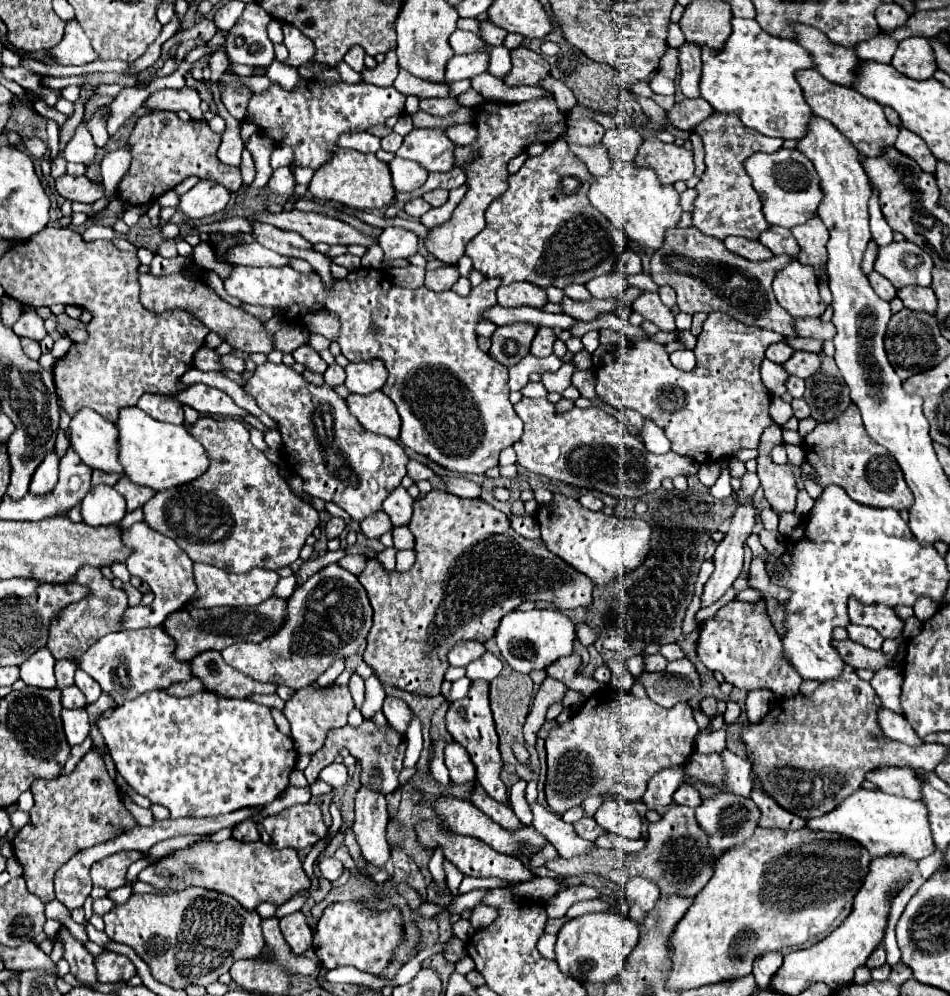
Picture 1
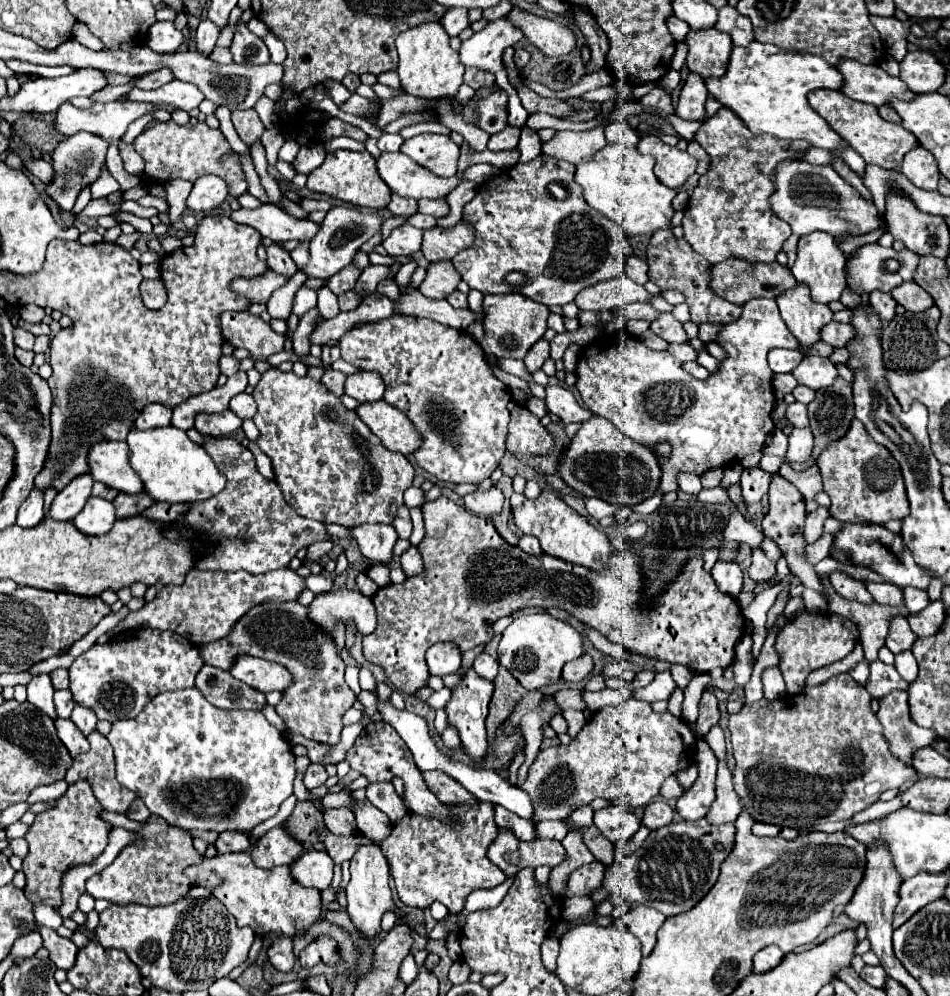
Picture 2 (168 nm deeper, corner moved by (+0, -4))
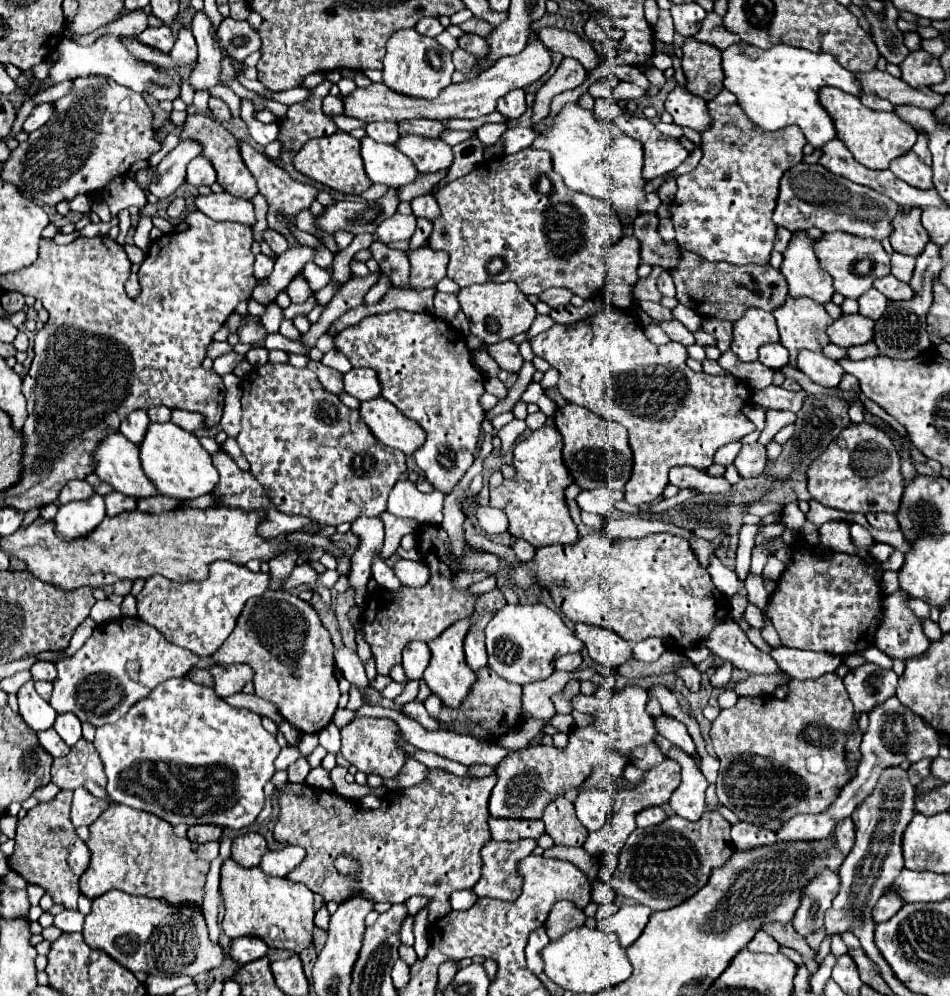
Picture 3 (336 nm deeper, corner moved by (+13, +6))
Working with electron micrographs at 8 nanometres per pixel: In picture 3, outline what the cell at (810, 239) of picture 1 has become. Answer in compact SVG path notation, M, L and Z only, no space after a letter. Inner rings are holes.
M795 232L783 256L781 274L789 284L791 298L805 296L821 306L831 302L835 290L831 286L829 272L819 268L811 238L807 238L803 232Z

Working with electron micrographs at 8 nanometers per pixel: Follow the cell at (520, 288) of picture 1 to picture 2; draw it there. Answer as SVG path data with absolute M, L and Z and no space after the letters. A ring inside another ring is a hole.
M498 294L484 296L484 340L480 342L486 354L494 354L496 358L516 358L522 360L530 346L538 342L546 332L548 308L538 304L522 294Z

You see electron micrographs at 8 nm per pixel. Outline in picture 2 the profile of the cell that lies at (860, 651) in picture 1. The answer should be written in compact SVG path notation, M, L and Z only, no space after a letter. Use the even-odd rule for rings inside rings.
M804 612L796 618L792 618L780 632L774 644L774 650L780 656L780 670L786 682L786 688L790 694L798 694L804 688L804 680L806 676L820 668L820 666L828 666L832 662L842 660L846 654L849 654L855 643L860 639L860 631L857 624L846 618L836 618L834 614L826 614L826 616L816 616L810 612Z

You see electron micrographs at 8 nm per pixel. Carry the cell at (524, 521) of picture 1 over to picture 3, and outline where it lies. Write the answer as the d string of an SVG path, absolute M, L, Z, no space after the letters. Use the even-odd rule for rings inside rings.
M517 540L515 546L513 546L513 550L515 550L515 554L517 554L517 558L521 562L529 562L535 556L535 548L529 542L525 542L525 540Z

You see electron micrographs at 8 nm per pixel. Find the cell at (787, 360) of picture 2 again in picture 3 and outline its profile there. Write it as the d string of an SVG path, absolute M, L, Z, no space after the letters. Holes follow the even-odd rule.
M779 342L777 344L765 344L759 348L759 362L771 370L779 370L779 368L787 366L789 352Z

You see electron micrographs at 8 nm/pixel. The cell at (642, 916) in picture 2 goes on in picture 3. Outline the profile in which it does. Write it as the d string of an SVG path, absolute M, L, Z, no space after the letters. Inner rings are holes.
M639 904L637 906L623 906L613 916L603 920L603 924L599 922L597 928L601 932L617 934L621 946L631 946L641 936L643 928L649 922L649 916L651 916L651 910L647 906L639 906Z

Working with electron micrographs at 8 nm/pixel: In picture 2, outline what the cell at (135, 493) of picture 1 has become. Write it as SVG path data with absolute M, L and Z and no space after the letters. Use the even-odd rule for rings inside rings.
M120 492L114 498L114 506L116 506L116 516L118 518L138 516L142 510L146 510L152 504L154 504L154 500L146 492L140 492L140 494L124 494L124 492Z

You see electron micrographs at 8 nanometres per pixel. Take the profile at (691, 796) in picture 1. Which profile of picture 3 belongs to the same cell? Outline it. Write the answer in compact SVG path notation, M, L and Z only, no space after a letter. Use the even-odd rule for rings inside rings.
M671 746L667 752L669 758L675 758L681 768L683 768L683 782L671 796L671 810L687 820L697 820L705 812L705 790L707 790L707 780L701 774L699 766L691 756L685 756L685 752L677 746Z

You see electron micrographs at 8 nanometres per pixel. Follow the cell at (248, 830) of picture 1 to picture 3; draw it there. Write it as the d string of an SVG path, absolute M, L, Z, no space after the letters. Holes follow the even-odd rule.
M191 826L187 830L187 838L195 844L205 844L221 838L221 826Z

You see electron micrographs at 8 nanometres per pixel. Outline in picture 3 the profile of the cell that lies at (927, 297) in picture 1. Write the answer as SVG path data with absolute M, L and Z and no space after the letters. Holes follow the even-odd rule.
M891 274L877 278L877 282L873 282L873 288L877 288L889 300L909 300L909 298L913 298L913 288L905 282L899 282Z

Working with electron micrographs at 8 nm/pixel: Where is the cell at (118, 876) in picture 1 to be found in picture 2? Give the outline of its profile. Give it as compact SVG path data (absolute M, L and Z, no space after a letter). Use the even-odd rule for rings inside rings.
M150 820L144 828L144 842L134 842L126 846L118 860L114 860L108 868L104 868L100 874L94 874L86 882L86 892L94 898L110 900L112 904L144 904L144 906L160 906L160 904L172 904L178 900L178 896L186 894L194 882L188 880L188 876L182 872L186 866L198 864L202 856L194 850L192 838L186 830L174 828L168 822Z

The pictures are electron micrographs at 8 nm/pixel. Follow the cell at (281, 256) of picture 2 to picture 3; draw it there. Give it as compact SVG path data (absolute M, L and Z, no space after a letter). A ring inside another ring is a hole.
M259 254L257 260L255 260L255 266L253 266L253 276L257 280L263 280L267 278L271 272L273 272L275 259L265 256L265 254Z

